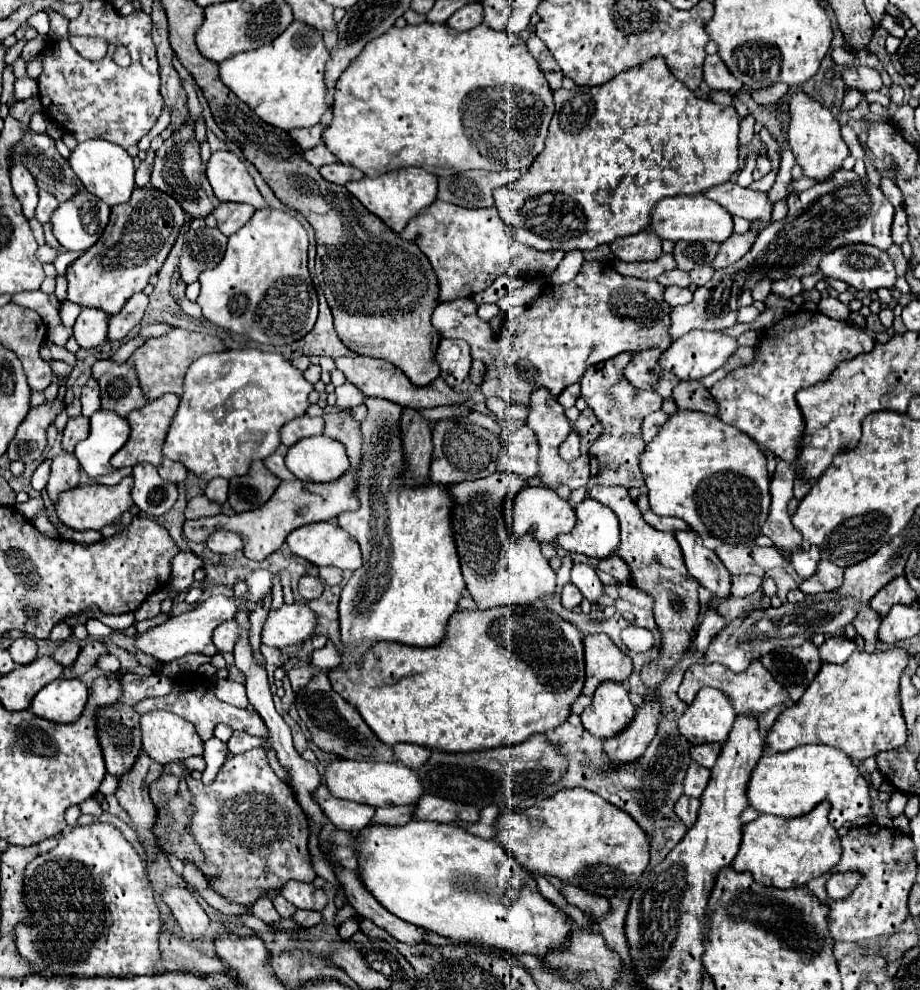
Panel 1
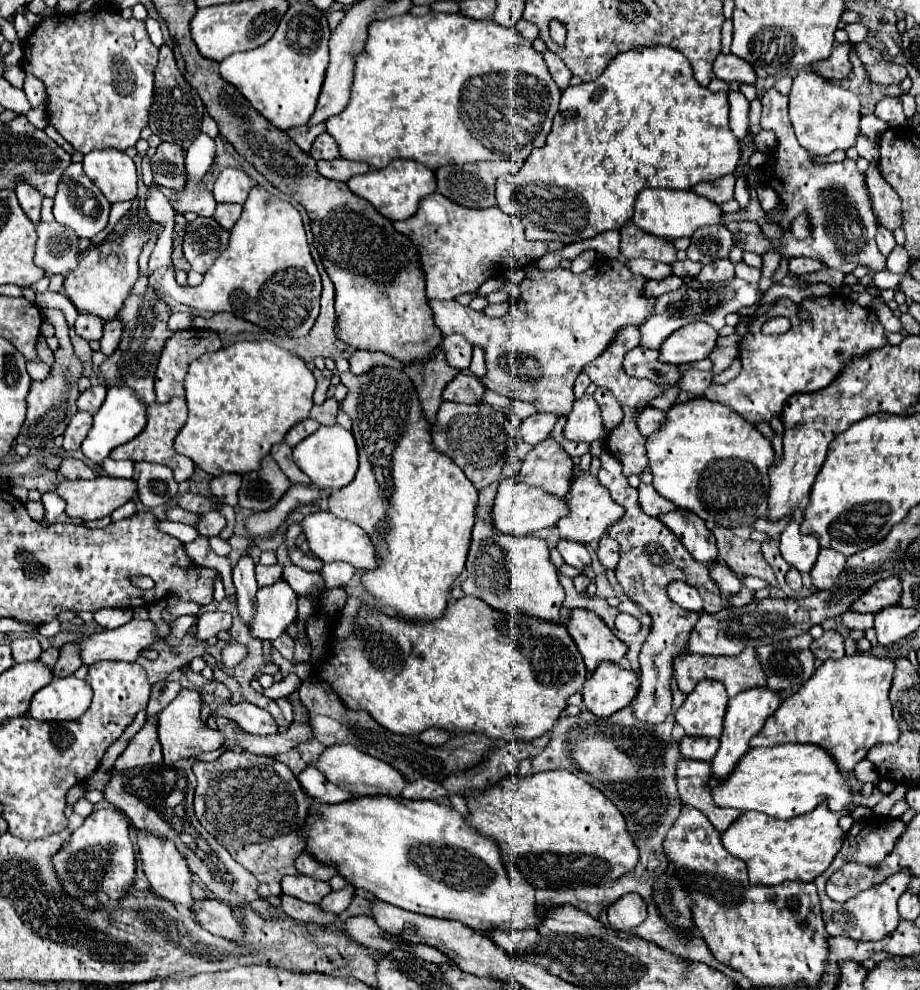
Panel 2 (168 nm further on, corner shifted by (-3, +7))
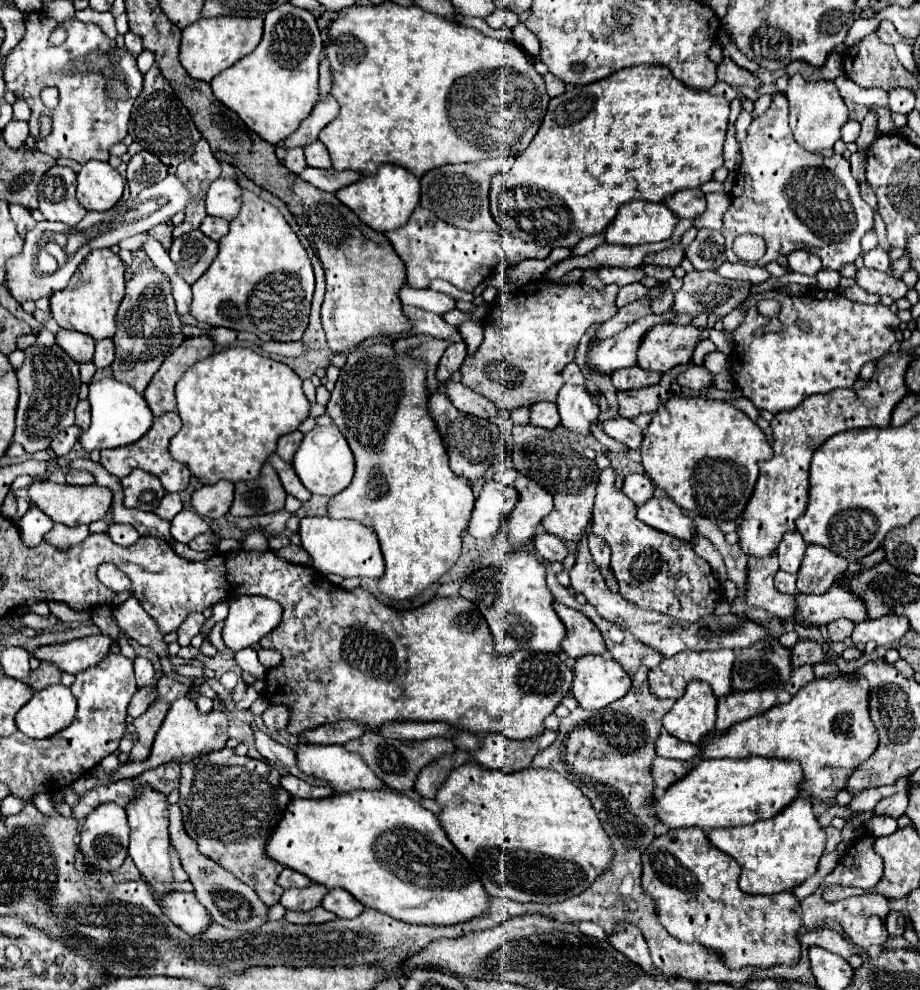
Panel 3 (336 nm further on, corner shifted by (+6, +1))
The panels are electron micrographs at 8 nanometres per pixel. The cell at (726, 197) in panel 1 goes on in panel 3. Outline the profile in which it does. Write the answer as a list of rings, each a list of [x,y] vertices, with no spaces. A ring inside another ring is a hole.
[[[700,188],[696,190],[678,190],[676,194],[668,196],[664,204],[678,214],[680,218],[696,218],[706,210],[706,196]]]

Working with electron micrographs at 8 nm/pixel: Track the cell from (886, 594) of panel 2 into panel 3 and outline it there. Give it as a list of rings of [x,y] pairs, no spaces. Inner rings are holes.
[[[832,586],[826,594],[820,596],[796,596],[796,618],[802,624],[808,626],[824,626],[838,618],[846,618],[852,622],[862,622],[868,618],[864,610],[864,602],[856,598],[850,590],[844,590],[840,586]]]

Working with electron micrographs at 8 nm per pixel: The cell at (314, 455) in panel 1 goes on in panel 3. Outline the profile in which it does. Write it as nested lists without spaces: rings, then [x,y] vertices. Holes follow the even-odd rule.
[[[334,424],[332,426],[316,426],[314,430],[310,430],[304,436],[300,448],[294,454],[292,466],[294,466],[296,474],[300,476],[300,482],[312,494],[336,496],[338,492],[342,492],[344,488],[348,488],[348,484],[352,482],[354,456],[352,456],[352,450],[350,450],[346,438],[342,436],[342,432]]]

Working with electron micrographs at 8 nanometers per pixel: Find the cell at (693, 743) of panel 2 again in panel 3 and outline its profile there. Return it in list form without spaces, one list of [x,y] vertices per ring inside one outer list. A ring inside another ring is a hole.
[[[660,734],[656,740],[656,754],[662,758],[674,758],[674,760],[696,760],[700,756],[702,748],[692,746],[688,742],[680,742],[678,738],[672,738],[670,734]]]

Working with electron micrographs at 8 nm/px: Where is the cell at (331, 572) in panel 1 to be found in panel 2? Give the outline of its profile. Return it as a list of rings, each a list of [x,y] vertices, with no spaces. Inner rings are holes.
[[[331,562],[331,564],[323,566],[321,576],[323,576],[327,588],[341,588],[341,586],[345,586],[353,578],[353,572],[355,572],[355,568],[351,564]]]

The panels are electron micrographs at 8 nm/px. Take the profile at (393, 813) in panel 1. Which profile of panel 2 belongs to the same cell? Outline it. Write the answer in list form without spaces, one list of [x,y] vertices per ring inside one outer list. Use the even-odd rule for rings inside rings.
[[[417,780],[413,784],[407,784],[401,792],[403,798],[409,800],[439,800],[443,796],[447,796],[447,790],[443,788],[441,782],[433,782],[433,780]]]

